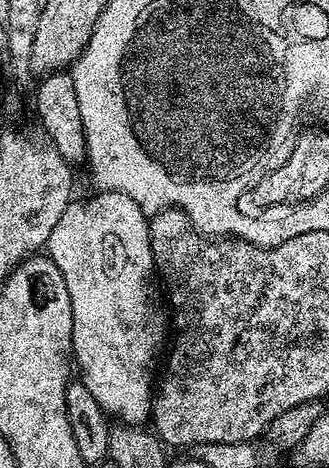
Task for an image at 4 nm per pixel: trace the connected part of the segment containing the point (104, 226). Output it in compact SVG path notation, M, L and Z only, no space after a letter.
M95 191L92 194L92 197L87 197L84 201L79 201L79 199L72 200L71 204L65 207L61 219L57 219L57 227L53 227L53 235L49 235L45 246L45 253L46 256L57 263L57 271L61 271L61 279L65 279L65 287L69 287L69 299L73 307L73 339L71 340L71 351L77 369L79 365L78 376L85 383L85 387L89 387L89 392L93 394L93 399L97 399L97 403L103 408L104 413L110 415L112 418L118 419L124 425L142 426L151 416L151 402L153 400L151 368L155 365L155 356L158 355L159 348L163 345L163 340L165 340L165 345L169 337L169 317L165 309L165 314L163 314L162 307L158 305L159 297L155 294L156 282L153 278L156 276L156 271L153 251L149 243L149 227L147 226L149 217L148 214L141 211L141 207L137 207L137 203L133 203L133 199L129 199L129 195L125 195L124 193L109 193L106 191Z

